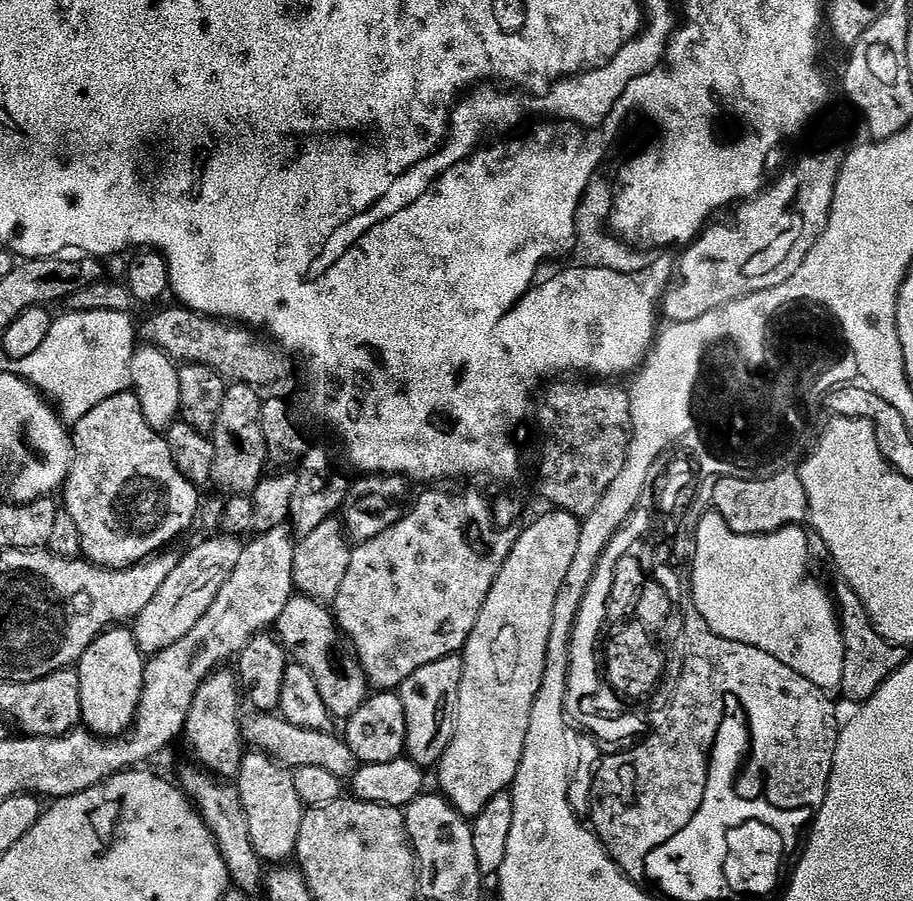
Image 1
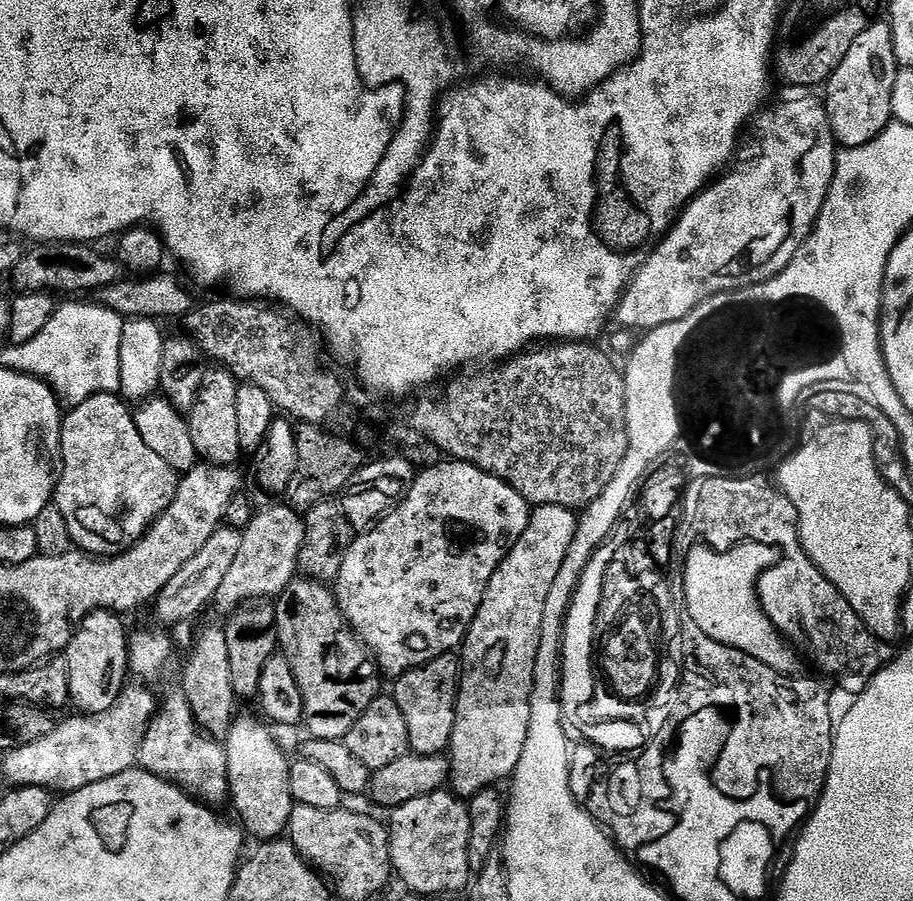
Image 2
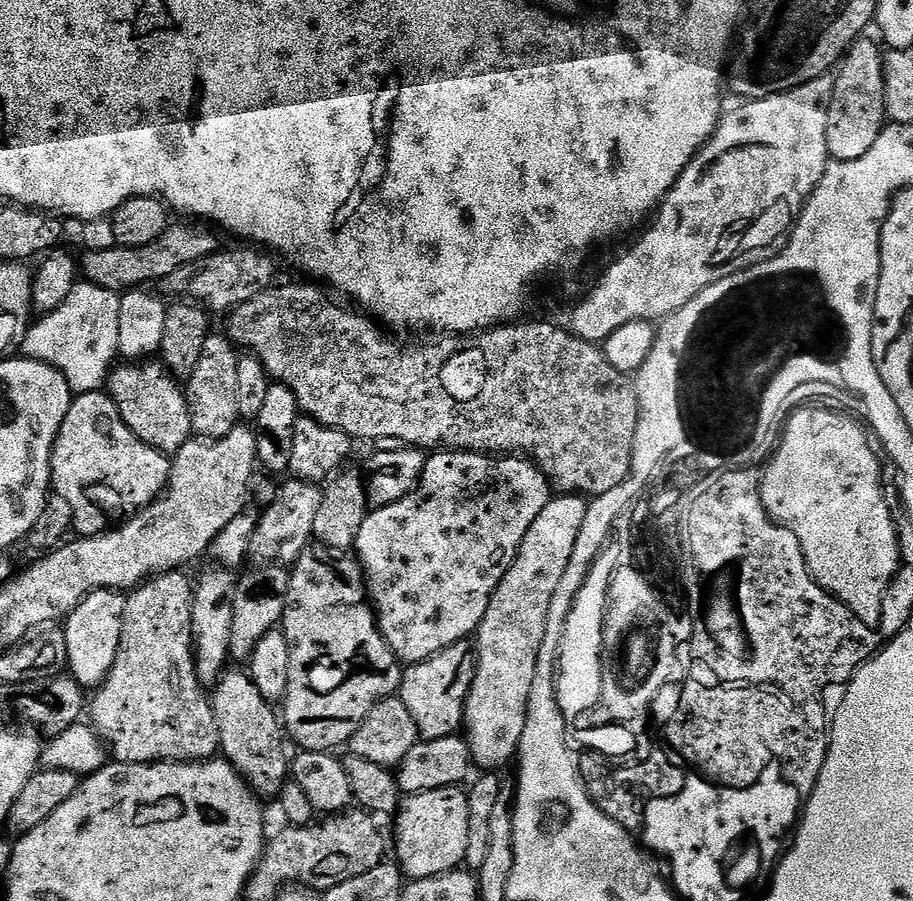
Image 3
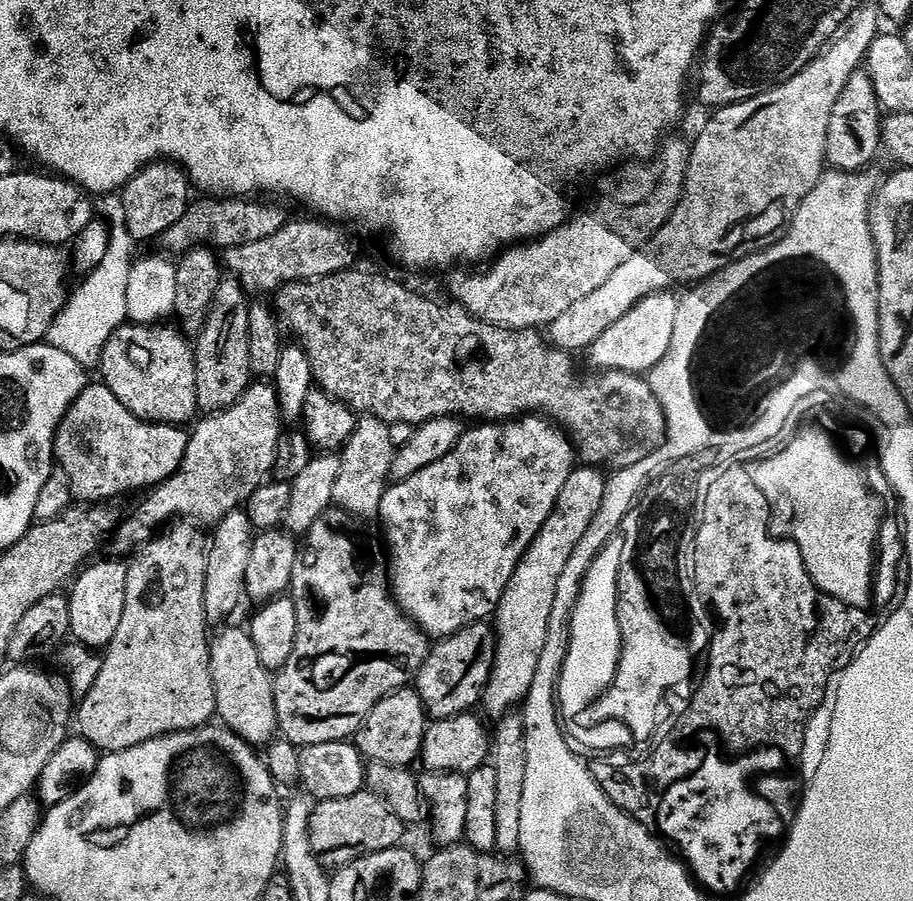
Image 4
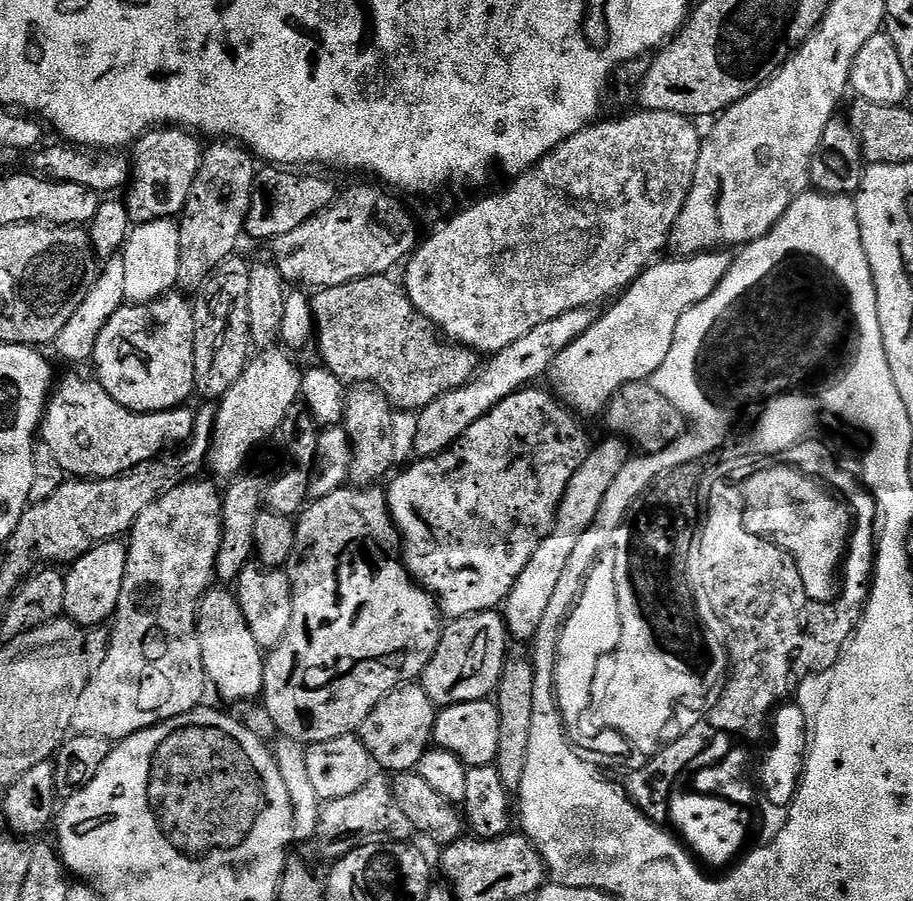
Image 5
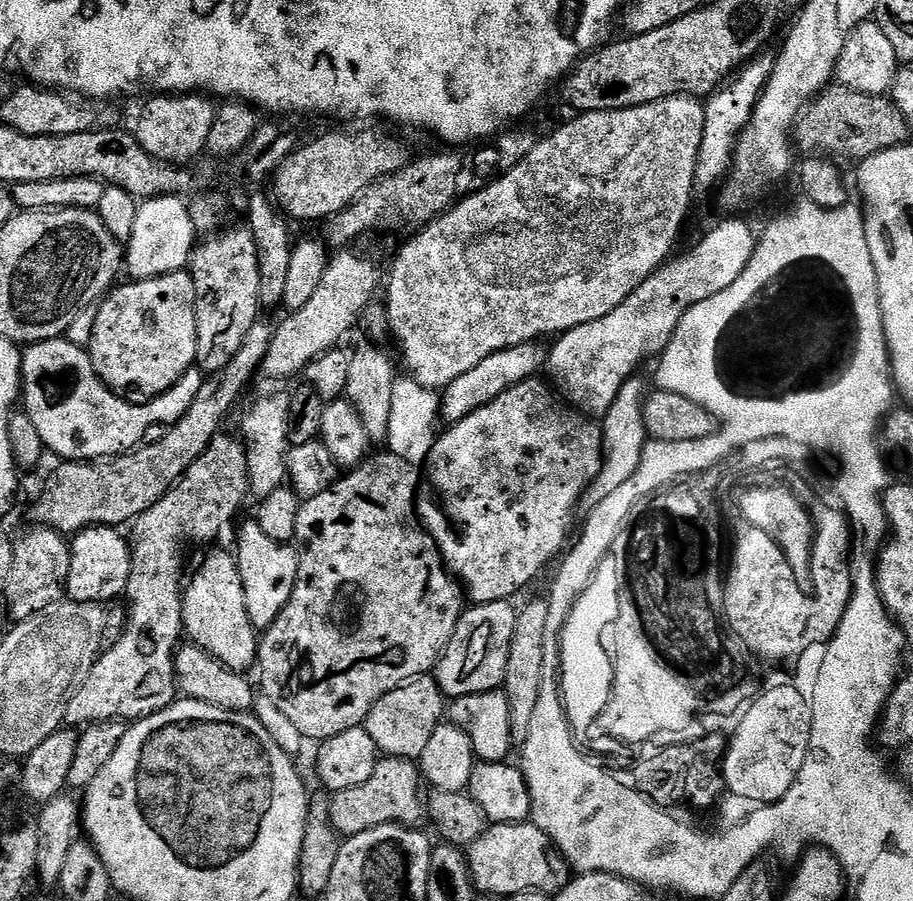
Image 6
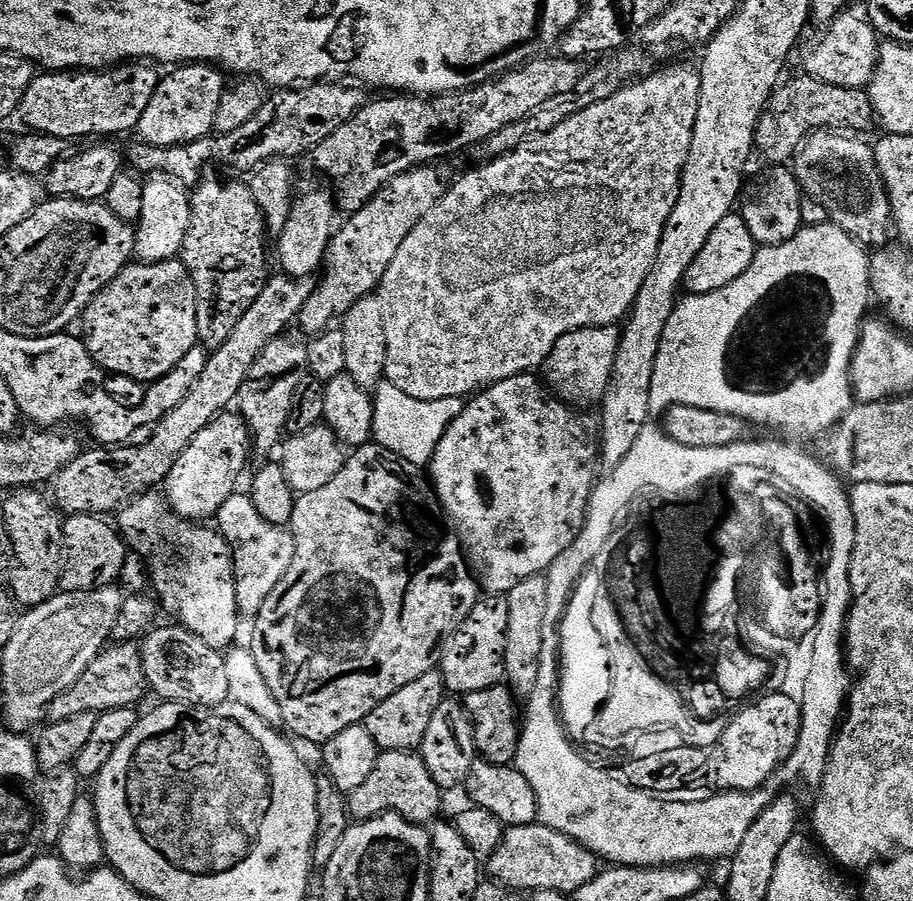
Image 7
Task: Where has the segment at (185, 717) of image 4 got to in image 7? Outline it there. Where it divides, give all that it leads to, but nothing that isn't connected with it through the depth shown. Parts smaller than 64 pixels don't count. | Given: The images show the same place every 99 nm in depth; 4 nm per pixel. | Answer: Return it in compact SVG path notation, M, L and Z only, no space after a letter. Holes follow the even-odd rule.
M225 414L214 418L194 442L186 448L182 458L174 464L174 470L170 470L166 481L166 502L177 516L191 518L196 522L211 521L226 506L226 502L231 496L237 495L240 479L244 476L244 471L248 468L248 455L252 456L254 452L252 435L248 430L247 422L239 414ZM113 643L105 647L104 651L98 653L94 662L48 708L47 719L51 722L63 722L72 718L76 714L92 712L99 714L106 710L118 710L119 708L130 708L139 705L139 700L143 698L144 692L149 691L148 679L144 673L144 658L141 649L135 643L126 644Z

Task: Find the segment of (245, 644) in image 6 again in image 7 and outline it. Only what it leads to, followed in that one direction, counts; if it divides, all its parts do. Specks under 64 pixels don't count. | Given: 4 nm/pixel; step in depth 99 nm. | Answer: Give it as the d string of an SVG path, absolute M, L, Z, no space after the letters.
M159 491L145 492L118 513L118 531L133 553L148 556L151 591L168 612L176 611L181 625L190 629L206 646L228 650L237 643L240 607L232 573L232 547L215 527L177 516Z

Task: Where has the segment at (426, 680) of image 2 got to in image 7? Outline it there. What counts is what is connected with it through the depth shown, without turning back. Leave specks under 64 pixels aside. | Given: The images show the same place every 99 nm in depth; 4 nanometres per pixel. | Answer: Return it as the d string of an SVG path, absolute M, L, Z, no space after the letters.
M488 594L476 601L466 622L448 637L438 660L438 670L444 675L444 686L449 693L467 694L486 690L505 679L504 655L509 622L510 606L503 595Z

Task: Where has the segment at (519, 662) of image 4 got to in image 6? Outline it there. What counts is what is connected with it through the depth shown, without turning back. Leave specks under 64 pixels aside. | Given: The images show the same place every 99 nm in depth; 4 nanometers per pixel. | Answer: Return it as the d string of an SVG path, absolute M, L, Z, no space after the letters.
M640 376L628 379L615 396L610 410L604 413L601 432L604 435L604 459L602 471L592 480L592 484L585 490L582 504L585 509L598 507L604 498L622 482L627 482L642 462L643 450L650 440L644 422L644 402L648 396L648 389Z

